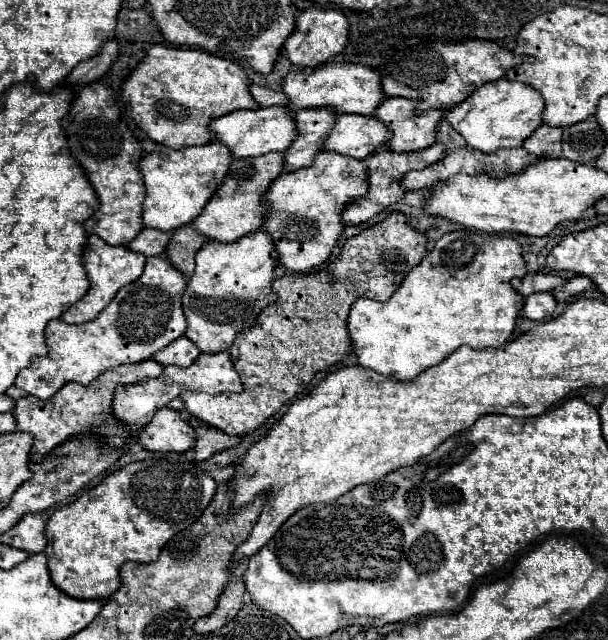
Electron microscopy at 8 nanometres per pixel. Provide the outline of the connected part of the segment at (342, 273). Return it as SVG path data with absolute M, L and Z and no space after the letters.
M393 211L381 223L349 237L339 257L321 271L275 279L273 293L277 301L263 309L255 325L243 329L229 349L233 365L241 373L243 393L210 395L187 391L181 395L185 411L227 435L255 431L287 401L303 393L317 371L329 369L351 353L347 315L357 297L387 301L425 253L427 237L417 233L403 213Z

